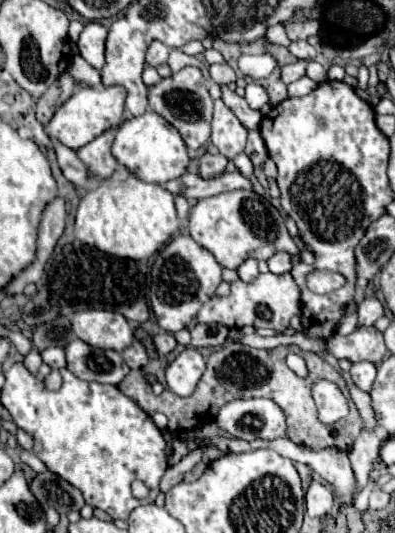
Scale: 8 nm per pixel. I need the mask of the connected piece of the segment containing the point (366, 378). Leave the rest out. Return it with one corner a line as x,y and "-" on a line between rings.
359,361
353,363
351,367
351,379
361,391
369,391
373,387
373,381
377,377
377,367
369,361

